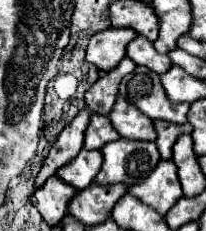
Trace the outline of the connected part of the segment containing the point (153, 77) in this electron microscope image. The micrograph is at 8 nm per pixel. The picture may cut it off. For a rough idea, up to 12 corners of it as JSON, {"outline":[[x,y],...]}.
{"outline":[[133,73],[127,99],[149,119],[185,123],[189,103],[171,103],[157,73]]}

